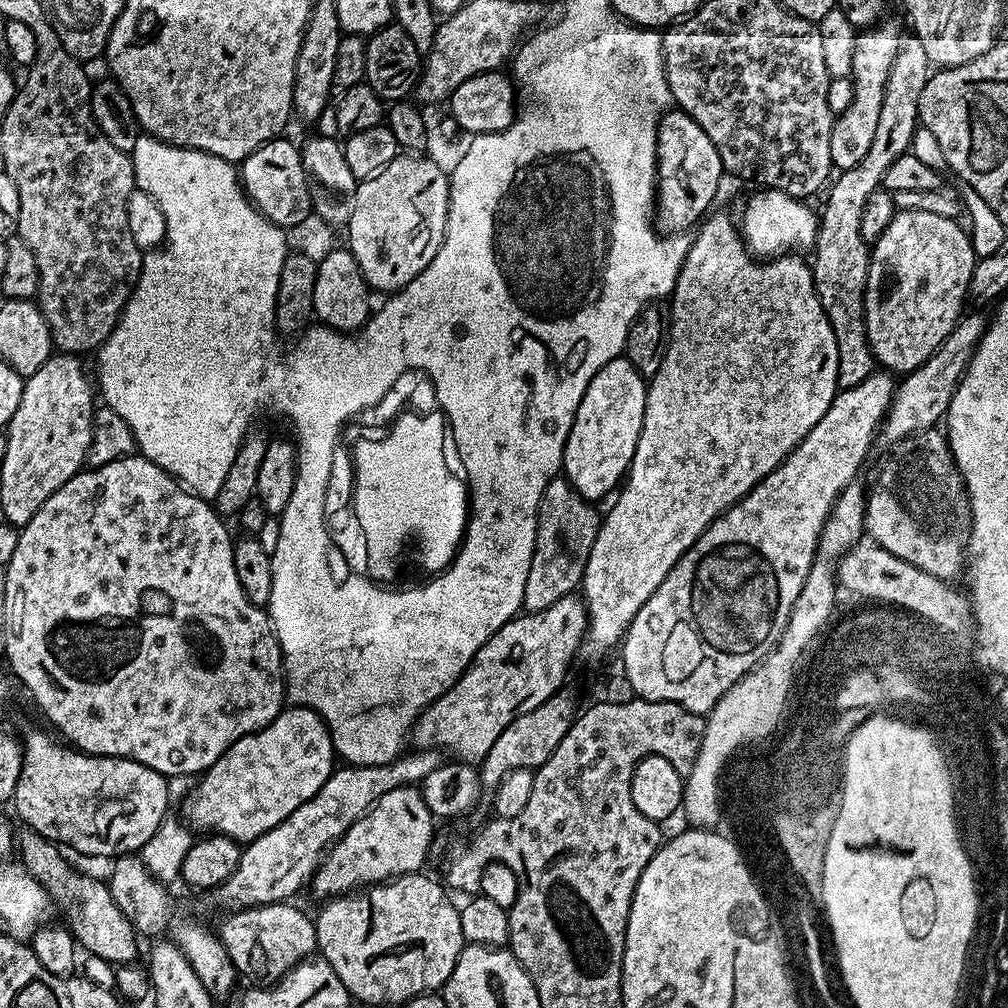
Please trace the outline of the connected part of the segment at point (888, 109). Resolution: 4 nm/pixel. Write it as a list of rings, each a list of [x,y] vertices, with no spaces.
[[[915,34],[905,35],[900,41],[900,53],[894,58],[894,66],[886,84],[882,111],[878,113],[878,127],[874,129],[874,142],[870,142],[870,151],[866,153],[866,158],[862,158],[862,162],[858,162],[858,166],[843,169],[831,181],[824,213],[821,211],[818,216],[814,249],[816,257],[811,257],[810,267],[822,310],[830,322],[830,330],[834,330],[834,342],[838,342],[840,388],[853,388],[866,382],[866,378],[870,378],[878,368],[872,356],[864,317],[870,245],[862,238],[862,210],[866,206],[866,198],[870,198],[870,194],[883,185],[890,162],[913,147],[912,139],[916,136],[916,128],[918,132],[920,119],[918,98],[922,98],[922,90],[930,82],[928,71],[930,65],[926,50],[922,50],[922,42]]]

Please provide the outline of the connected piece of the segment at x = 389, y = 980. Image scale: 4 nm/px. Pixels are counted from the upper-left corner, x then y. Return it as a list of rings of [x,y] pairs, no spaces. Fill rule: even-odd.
[[[405,874],[382,884],[371,885],[367,890],[353,890],[347,894],[341,894],[329,899],[327,903],[325,903],[328,905],[326,905],[320,913],[315,913],[316,946],[319,955],[326,962],[330,962],[334,974],[338,974],[338,978],[342,978],[342,986],[346,986],[346,990],[359,1001],[359,1003],[361,1000],[364,1004],[396,1004],[396,1006],[403,1006],[410,998],[420,996],[423,992],[436,992],[437,990],[443,989],[444,983],[450,978],[450,974],[454,974],[454,966],[466,946],[466,941],[462,934],[460,908],[458,904],[455,904],[455,902],[447,896],[449,893],[441,881],[440,885],[438,881],[431,880],[430,877],[424,875],[425,874]]]

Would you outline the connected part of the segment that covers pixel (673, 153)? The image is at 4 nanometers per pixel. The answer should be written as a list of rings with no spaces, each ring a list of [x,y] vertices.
[[[669,110],[660,117],[660,126],[656,133],[656,198],[654,201],[654,224],[665,236],[687,233],[687,228],[695,229],[705,219],[708,207],[716,200],[716,191],[720,188],[720,179],[725,179],[724,163],[714,150],[714,142],[685,112]]]

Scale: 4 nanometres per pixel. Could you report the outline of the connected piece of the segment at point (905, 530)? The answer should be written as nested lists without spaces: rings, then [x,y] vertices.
[[[939,427],[928,428],[906,437],[888,452],[880,477],[867,489],[864,526],[867,535],[890,554],[920,567],[927,574],[947,582],[955,581],[960,567],[965,567],[966,553],[970,548],[970,513],[968,492],[956,468],[948,437]]]

